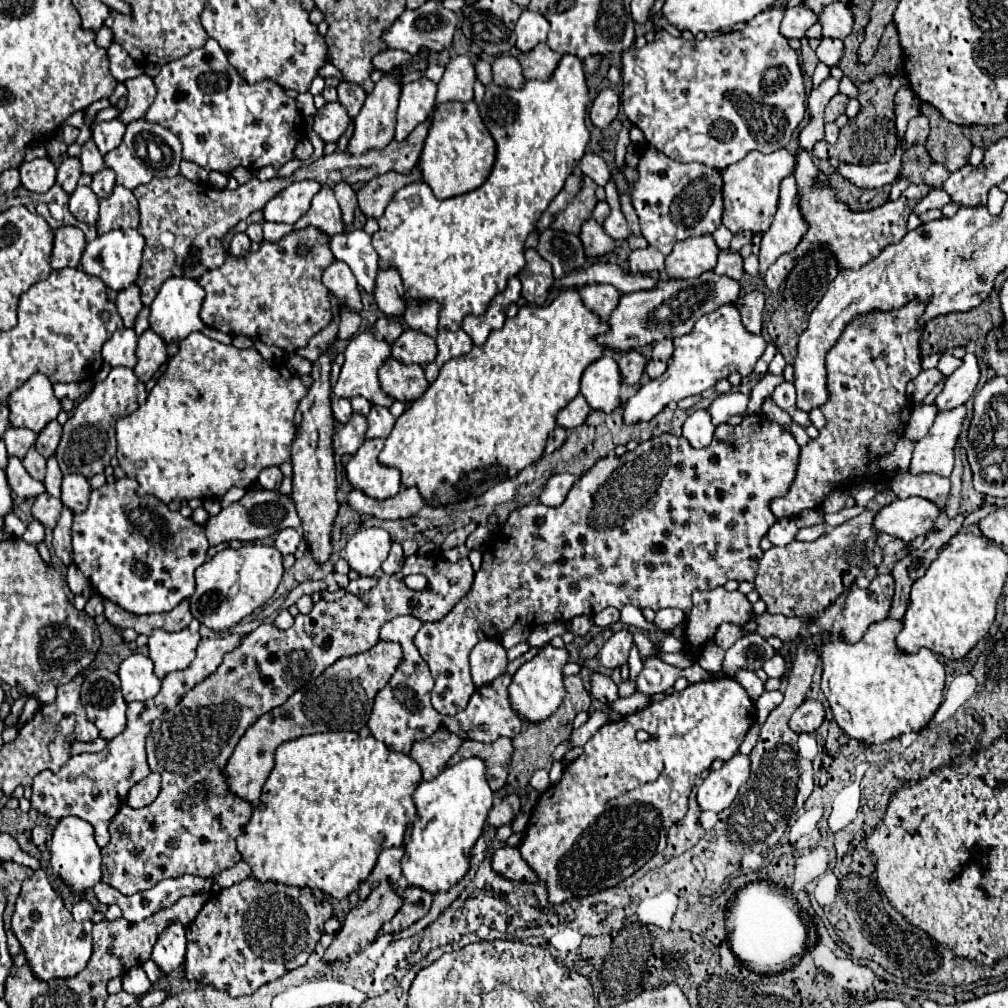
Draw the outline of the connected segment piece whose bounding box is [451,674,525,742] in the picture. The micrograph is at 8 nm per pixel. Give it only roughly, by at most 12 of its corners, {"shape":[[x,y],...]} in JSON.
{"shape":[[511,676],[479,686],[451,728],[481,742],[525,724],[511,706]]}

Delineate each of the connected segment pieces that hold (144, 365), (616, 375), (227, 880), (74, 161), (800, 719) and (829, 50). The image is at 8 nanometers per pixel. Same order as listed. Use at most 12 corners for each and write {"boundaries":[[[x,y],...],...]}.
{"boundaries":[[[151,328],[139,336],[135,374],[149,382],[167,356],[167,342]],[[605,354],[581,378],[593,410],[619,408],[623,376]],[[237,862],[233,868],[223,870],[215,888],[229,888],[251,876],[247,862]],[[75,156],[63,158],[57,184],[71,194],[81,176]],[[805,700],[789,718],[795,732],[815,732],[825,720],[817,700]],[[821,38],[817,56],[827,66],[843,56],[843,42]]]}

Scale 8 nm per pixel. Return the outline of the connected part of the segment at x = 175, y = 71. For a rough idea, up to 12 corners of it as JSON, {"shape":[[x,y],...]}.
{"shape":[[213,38],[165,64],[145,118],[217,172],[295,160],[297,102]]}

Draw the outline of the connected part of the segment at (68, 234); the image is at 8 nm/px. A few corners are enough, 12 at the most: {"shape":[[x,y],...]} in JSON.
{"shape":[[75,226],[55,230],[51,268],[77,268],[85,236]]}

